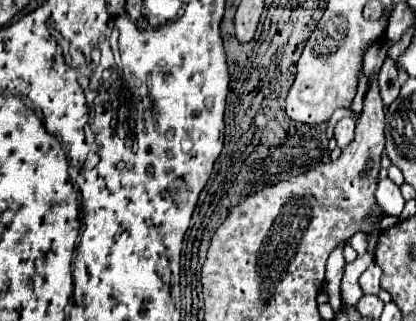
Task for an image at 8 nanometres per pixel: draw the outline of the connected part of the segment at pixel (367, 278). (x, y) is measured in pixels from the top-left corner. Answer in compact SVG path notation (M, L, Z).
M372 262L366 272L362 272L360 286L364 286L366 294L378 294L380 292L380 276L382 276L382 268L376 262Z

